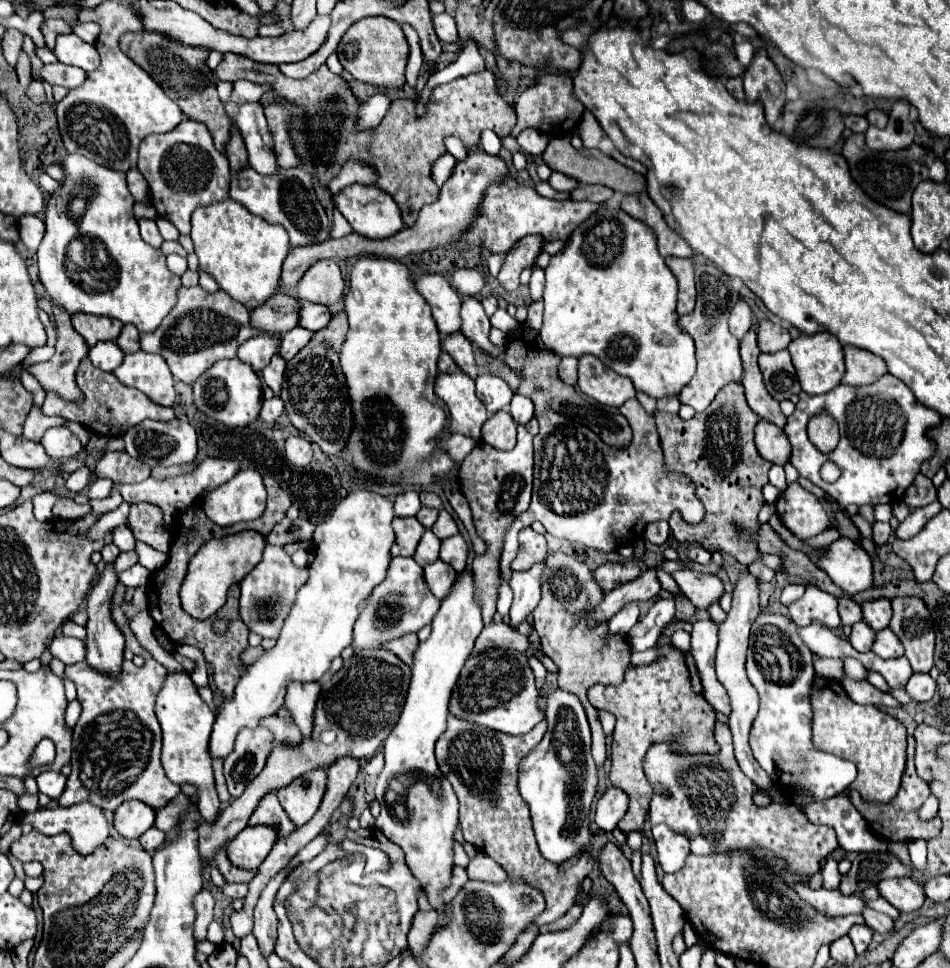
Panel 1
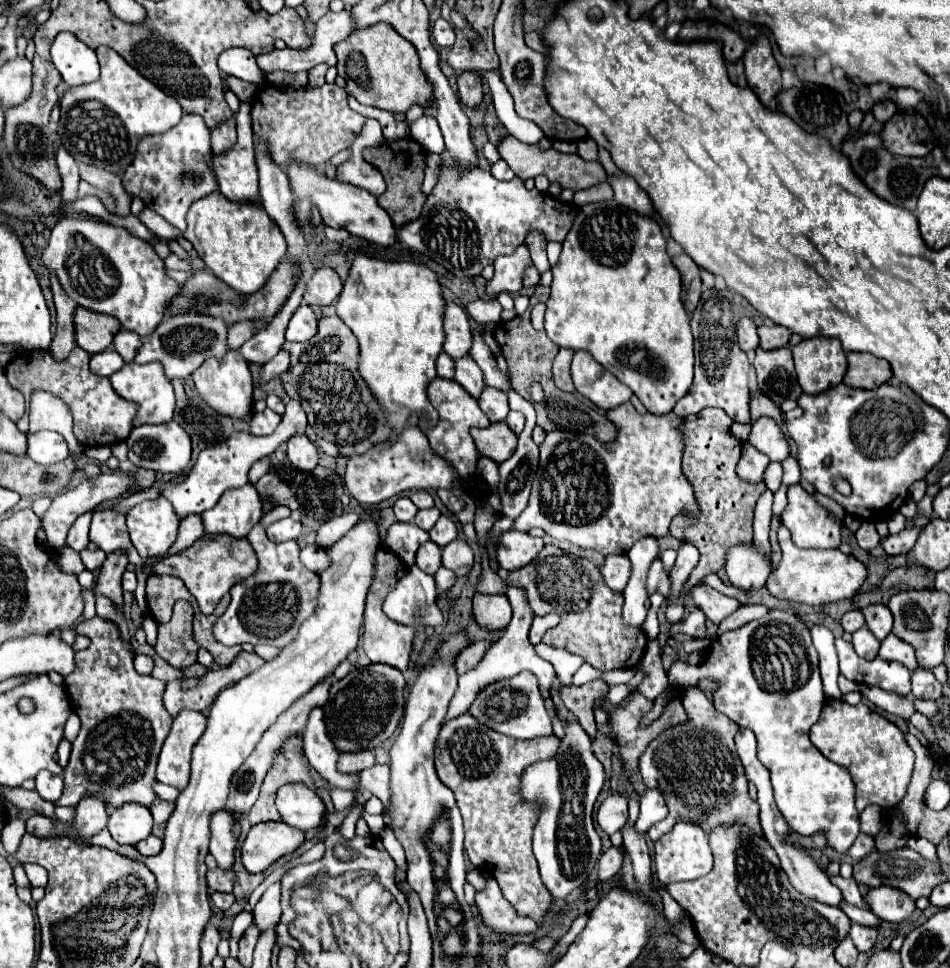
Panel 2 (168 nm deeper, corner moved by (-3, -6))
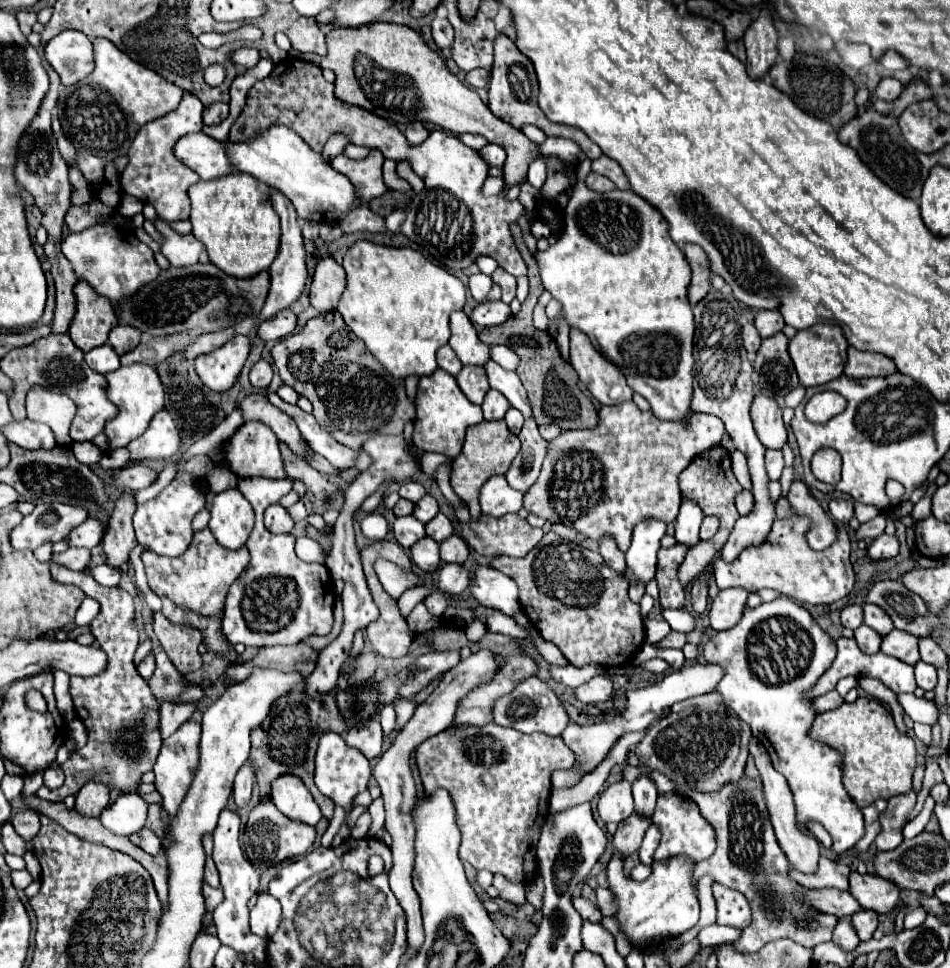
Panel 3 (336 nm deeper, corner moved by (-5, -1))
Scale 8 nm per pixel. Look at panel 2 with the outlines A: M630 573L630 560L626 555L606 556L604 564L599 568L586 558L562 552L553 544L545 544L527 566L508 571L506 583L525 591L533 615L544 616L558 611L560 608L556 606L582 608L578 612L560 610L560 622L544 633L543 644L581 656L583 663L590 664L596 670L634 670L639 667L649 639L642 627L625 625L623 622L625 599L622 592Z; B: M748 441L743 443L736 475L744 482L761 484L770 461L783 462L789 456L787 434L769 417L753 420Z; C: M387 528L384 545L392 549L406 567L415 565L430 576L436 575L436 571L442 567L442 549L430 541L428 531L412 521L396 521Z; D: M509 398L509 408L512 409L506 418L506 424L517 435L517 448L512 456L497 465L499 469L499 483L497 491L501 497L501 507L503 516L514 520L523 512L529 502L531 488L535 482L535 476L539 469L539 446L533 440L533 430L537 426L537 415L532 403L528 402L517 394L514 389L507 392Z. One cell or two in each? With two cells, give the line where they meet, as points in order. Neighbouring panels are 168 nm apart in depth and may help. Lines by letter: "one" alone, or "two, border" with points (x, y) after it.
A: two, border (600, 568), (600, 573), (605, 583), (611, 589), (621, 592)
B: two, border (747, 442), (749, 441), (771, 460)
C: two, border (429, 540), (415, 552), (414, 564)
D: two, border (512, 410), (518, 410), (524, 417), (523, 427), (517, 435)

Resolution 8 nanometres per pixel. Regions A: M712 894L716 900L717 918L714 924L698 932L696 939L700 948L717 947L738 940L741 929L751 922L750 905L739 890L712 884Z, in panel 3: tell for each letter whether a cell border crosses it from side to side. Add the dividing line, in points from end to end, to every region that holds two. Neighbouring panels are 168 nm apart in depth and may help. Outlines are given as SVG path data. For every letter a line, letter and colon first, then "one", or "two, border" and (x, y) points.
A: two, border (714, 922), (733, 926), (740, 930)

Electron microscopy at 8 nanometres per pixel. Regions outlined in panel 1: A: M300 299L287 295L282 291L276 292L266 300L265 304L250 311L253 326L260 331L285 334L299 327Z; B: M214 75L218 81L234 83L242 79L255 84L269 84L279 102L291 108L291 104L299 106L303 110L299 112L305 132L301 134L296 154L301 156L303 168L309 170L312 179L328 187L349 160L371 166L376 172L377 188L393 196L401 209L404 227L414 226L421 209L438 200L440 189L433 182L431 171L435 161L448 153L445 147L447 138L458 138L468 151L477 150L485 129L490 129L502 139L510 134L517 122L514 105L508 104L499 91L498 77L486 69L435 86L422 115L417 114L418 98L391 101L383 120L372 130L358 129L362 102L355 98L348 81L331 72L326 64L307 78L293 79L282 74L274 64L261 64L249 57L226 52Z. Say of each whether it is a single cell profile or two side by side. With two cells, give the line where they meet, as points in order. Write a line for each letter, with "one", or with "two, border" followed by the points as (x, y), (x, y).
A: one
B: one

